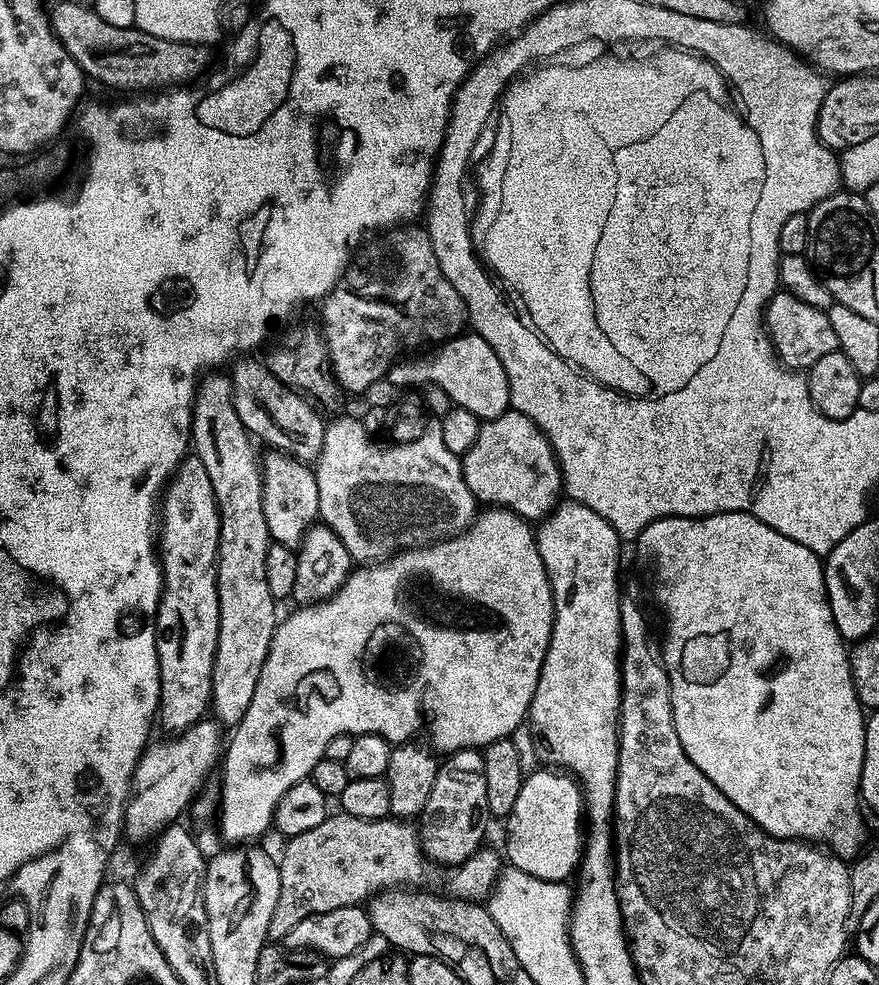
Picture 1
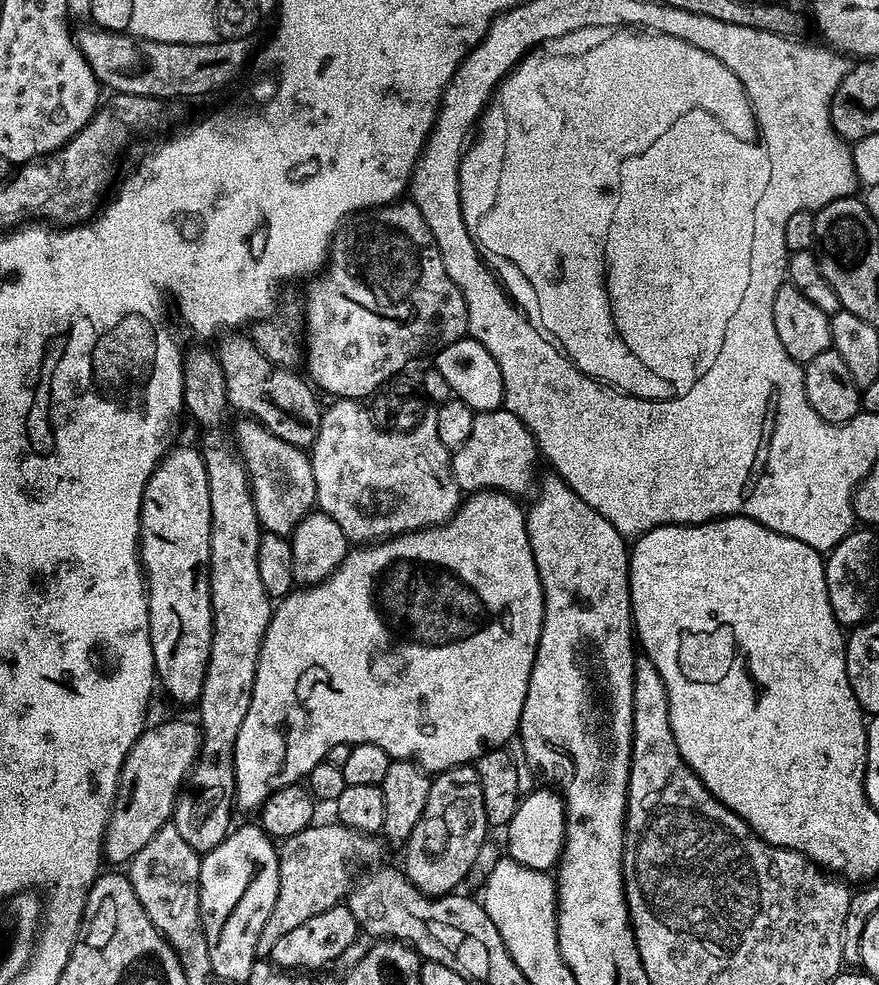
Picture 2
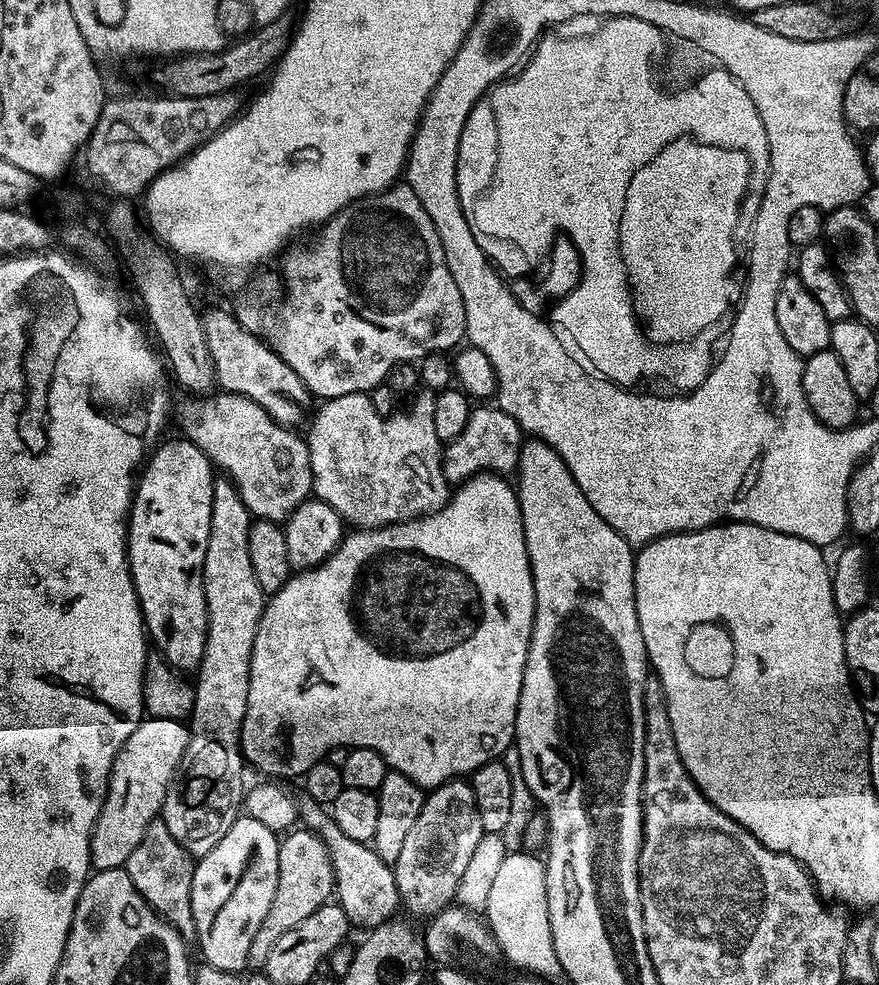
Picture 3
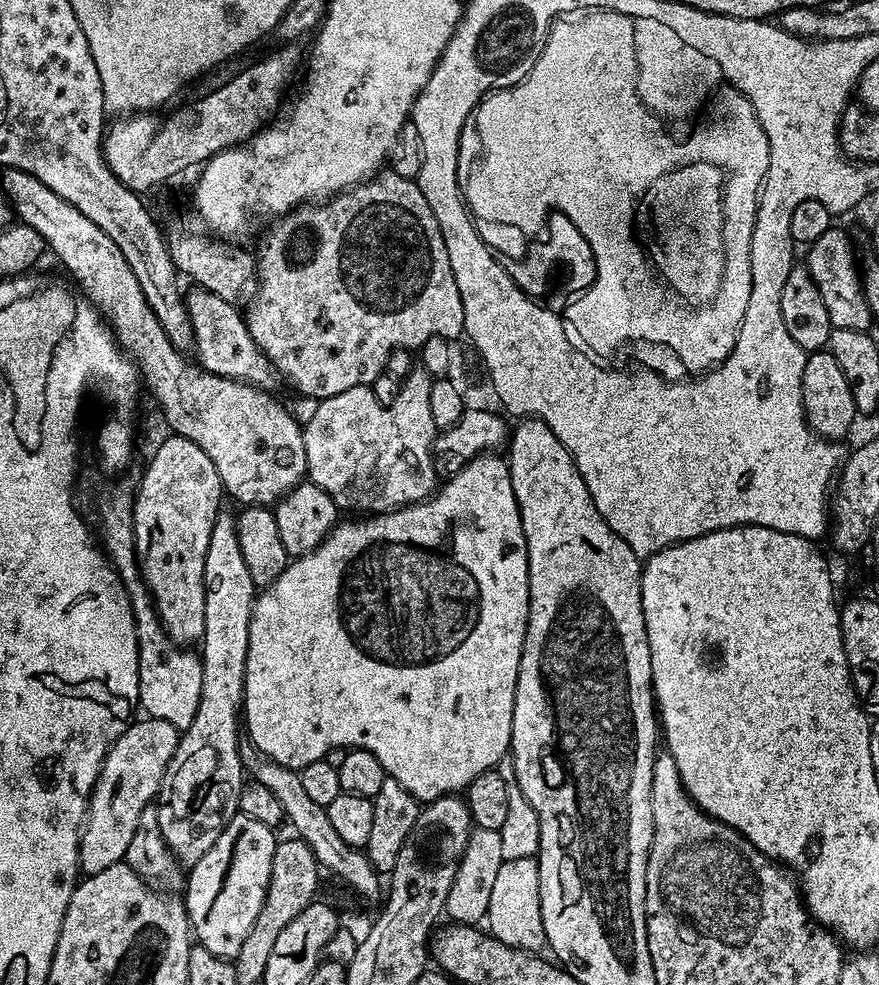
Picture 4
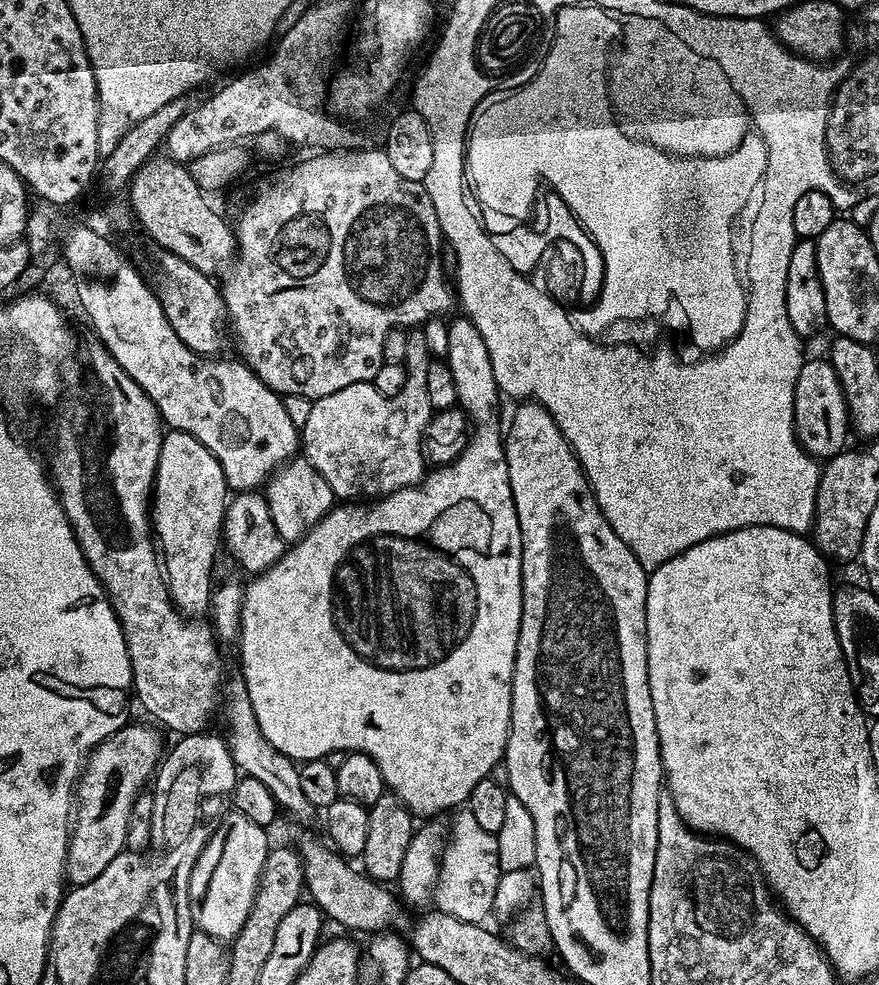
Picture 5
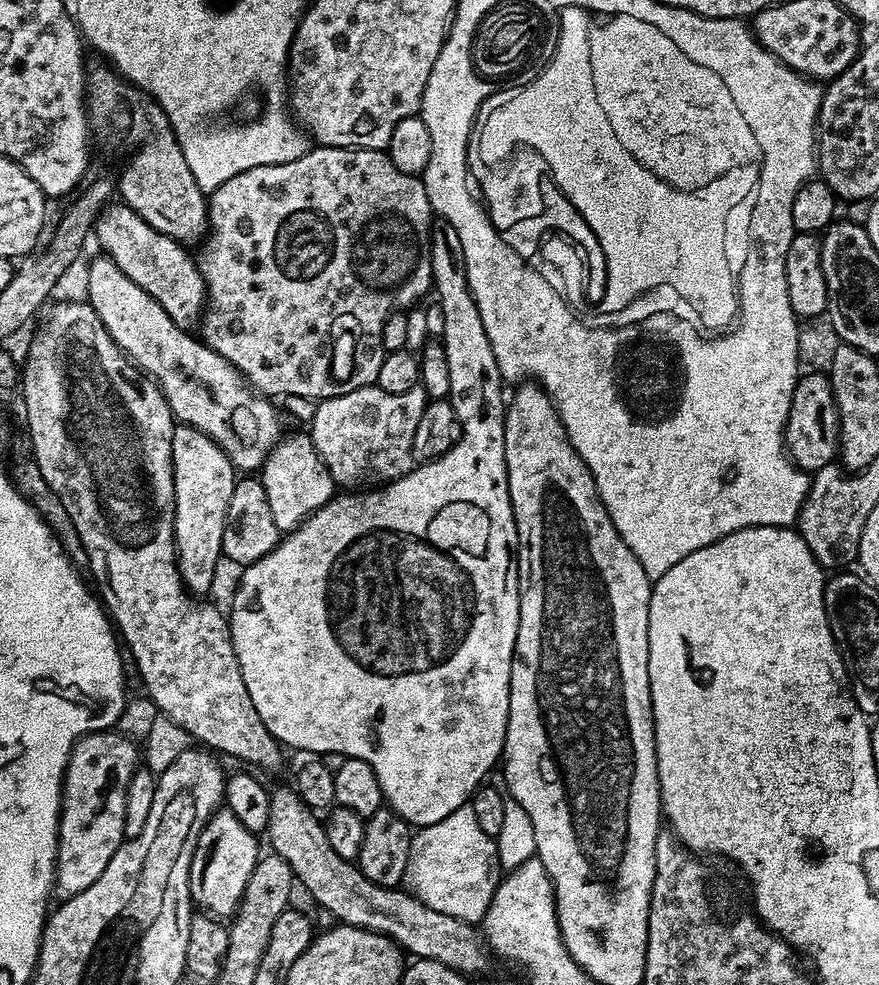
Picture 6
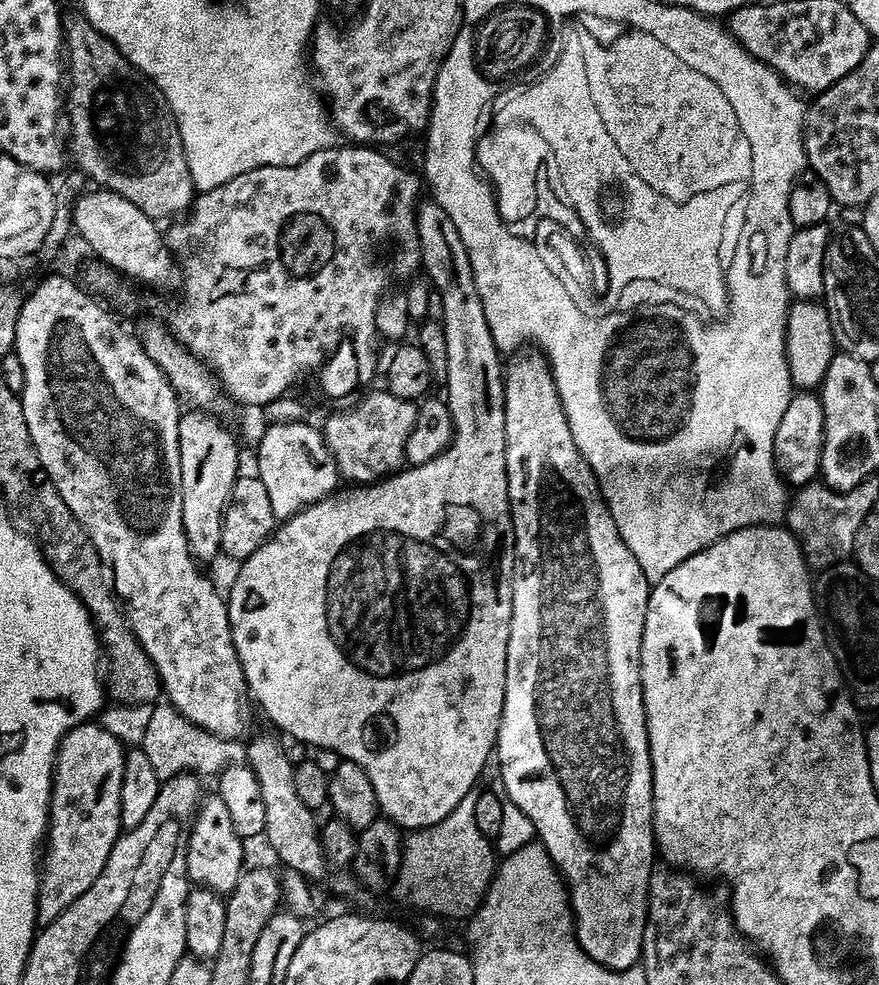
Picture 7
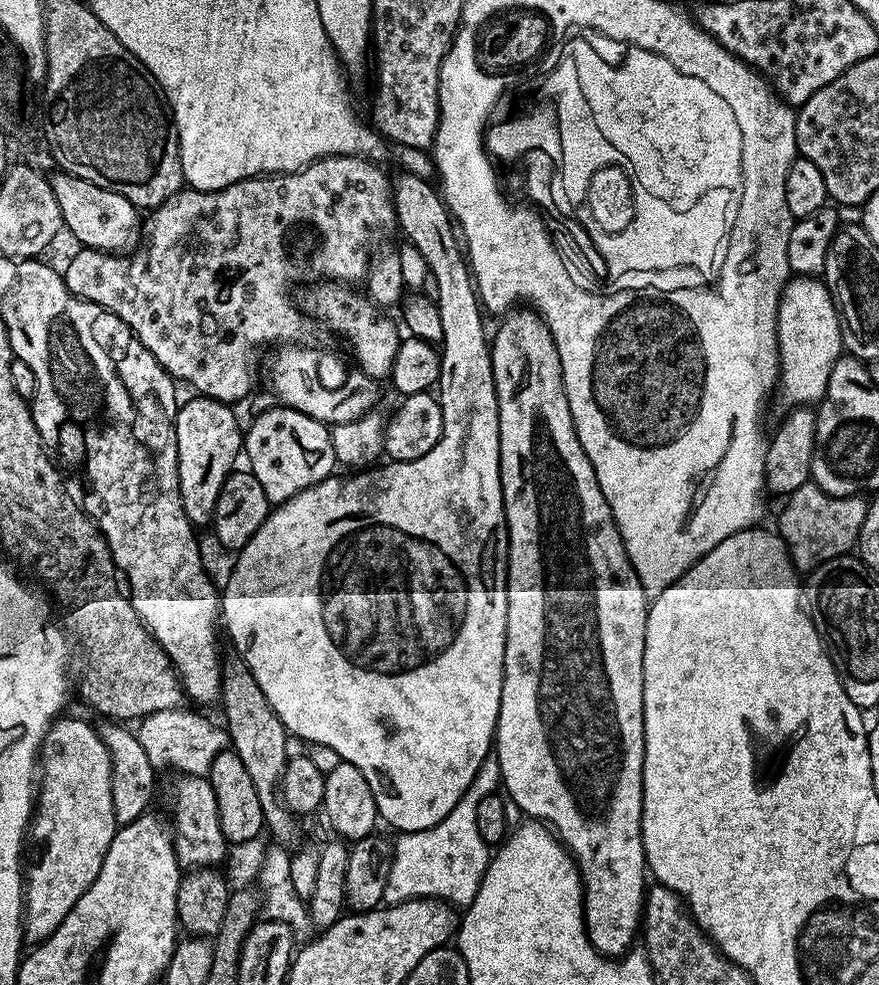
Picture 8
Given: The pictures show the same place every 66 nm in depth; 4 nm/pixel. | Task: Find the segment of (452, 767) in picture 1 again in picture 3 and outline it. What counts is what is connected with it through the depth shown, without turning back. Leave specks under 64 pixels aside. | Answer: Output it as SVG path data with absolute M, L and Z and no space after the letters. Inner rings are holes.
M467 779L448 780L431 789L424 797L422 814L414 818L414 826L410 826L402 851L392 865L403 911L412 916L431 918L449 907L456 899L462 874L484 834L482 818L478 818L474 802L474 790Z

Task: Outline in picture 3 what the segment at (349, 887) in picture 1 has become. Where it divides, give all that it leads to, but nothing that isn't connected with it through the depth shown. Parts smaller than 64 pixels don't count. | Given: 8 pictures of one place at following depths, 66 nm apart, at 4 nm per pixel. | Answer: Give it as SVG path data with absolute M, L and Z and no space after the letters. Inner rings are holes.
M292 830L280 840L278 850L278 886L274 890L274 902L270 902L270 910L258 926L258 934L254 934L254 942L250 946L250 957L253 961L263 962L270 954L270 946L286 930L298 926L305 918L310 918L314 910L329 903L334 896L332 883L332 863L323 840L314 832Z

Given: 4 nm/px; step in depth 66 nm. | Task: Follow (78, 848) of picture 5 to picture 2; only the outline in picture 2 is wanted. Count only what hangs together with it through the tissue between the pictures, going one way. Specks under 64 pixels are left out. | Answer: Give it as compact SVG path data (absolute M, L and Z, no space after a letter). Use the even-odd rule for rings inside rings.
M168 720L165 724L154 725L153 728L152 725L145 727L138 742L134 742L122 766L118 794L104 835L104 855L107 863L112 863L109 865L127 865L136 857L138 850L142 850L142 846L146 846L146 842L150 842L150 838L154 838L154 834L158 834L158 830L162 830L162 826L173 819L176 798L180 794L180 789L184 787L184 781L188 779L188 773L191 772L197 756L200 755L201 739L202 733L193 721L191 724L188 720Z

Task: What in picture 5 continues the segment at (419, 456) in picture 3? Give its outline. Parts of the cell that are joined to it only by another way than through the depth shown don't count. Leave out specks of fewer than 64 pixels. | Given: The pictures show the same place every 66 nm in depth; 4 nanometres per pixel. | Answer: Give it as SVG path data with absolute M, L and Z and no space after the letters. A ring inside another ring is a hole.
M421 330L408 332L406 356L403 362L407 369L405 384L396 397L384 397L371 381L351 383L334 394L309 403L308 413L302 420L302 456L326 478L333 497L340 502L356 502L361 498L388 496L403 488L413 488L426 475L426 461L422 454L422 438L430 422L433 409L426 390L426 374L430 363L425 335Z

